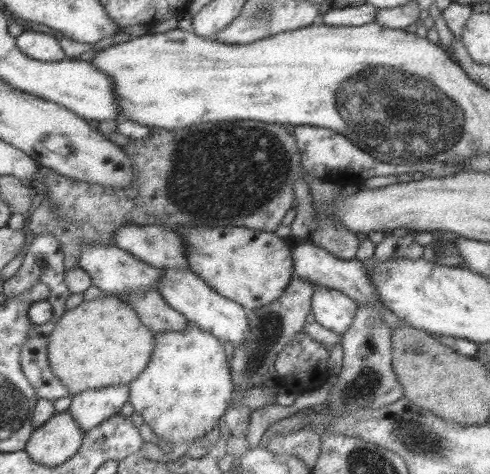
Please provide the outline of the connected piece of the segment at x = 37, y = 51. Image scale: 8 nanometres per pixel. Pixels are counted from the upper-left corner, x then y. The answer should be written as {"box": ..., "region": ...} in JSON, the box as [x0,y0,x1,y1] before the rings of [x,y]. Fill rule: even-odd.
{"box":[17,29,67,62],"region":[[[26,29],[17,38],[20,49],[29,57],[57,62],[67,59],[61,42],[54,36],[33,29]]]}

